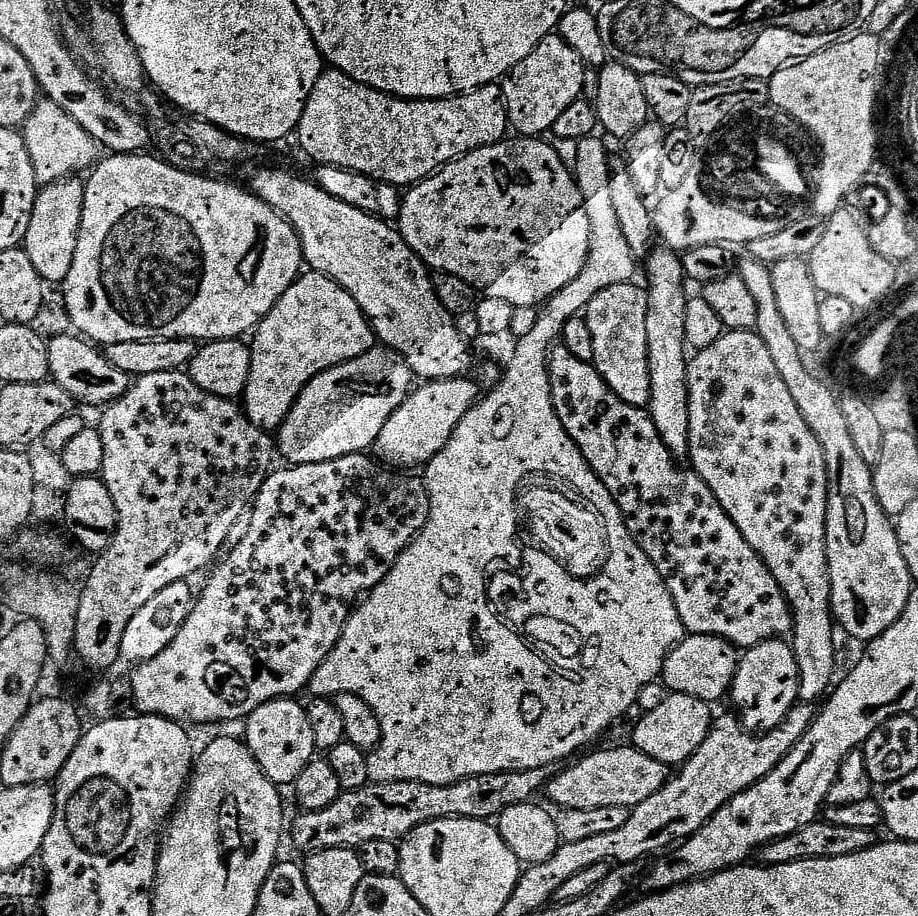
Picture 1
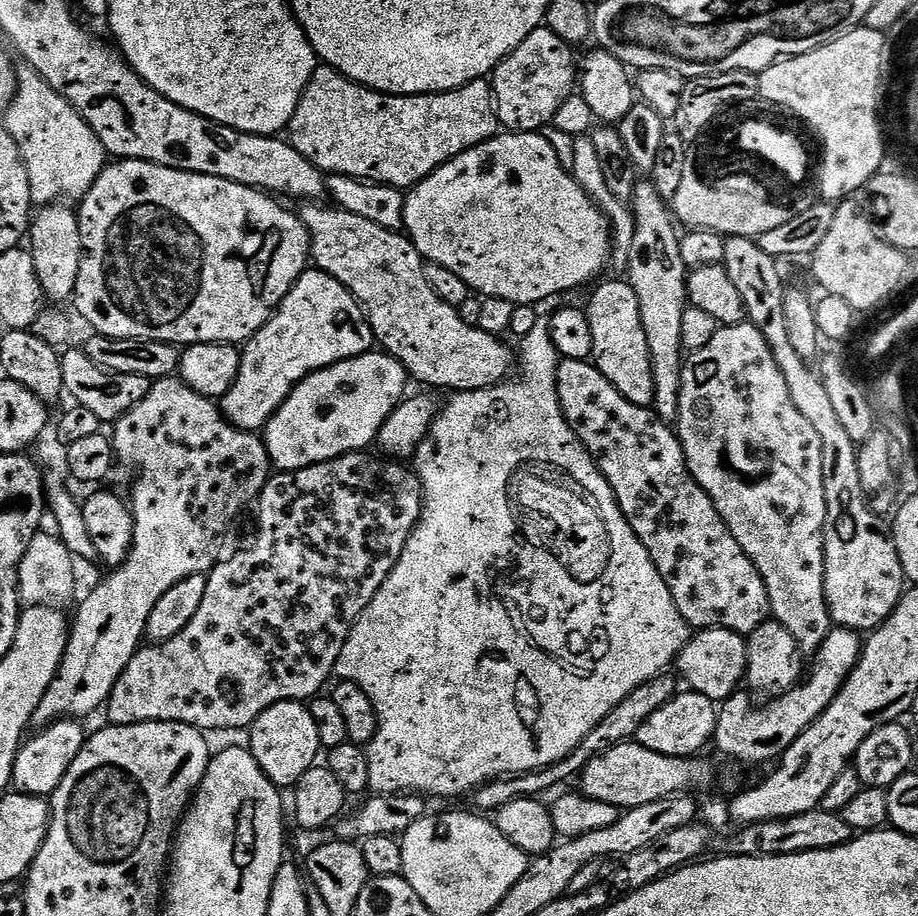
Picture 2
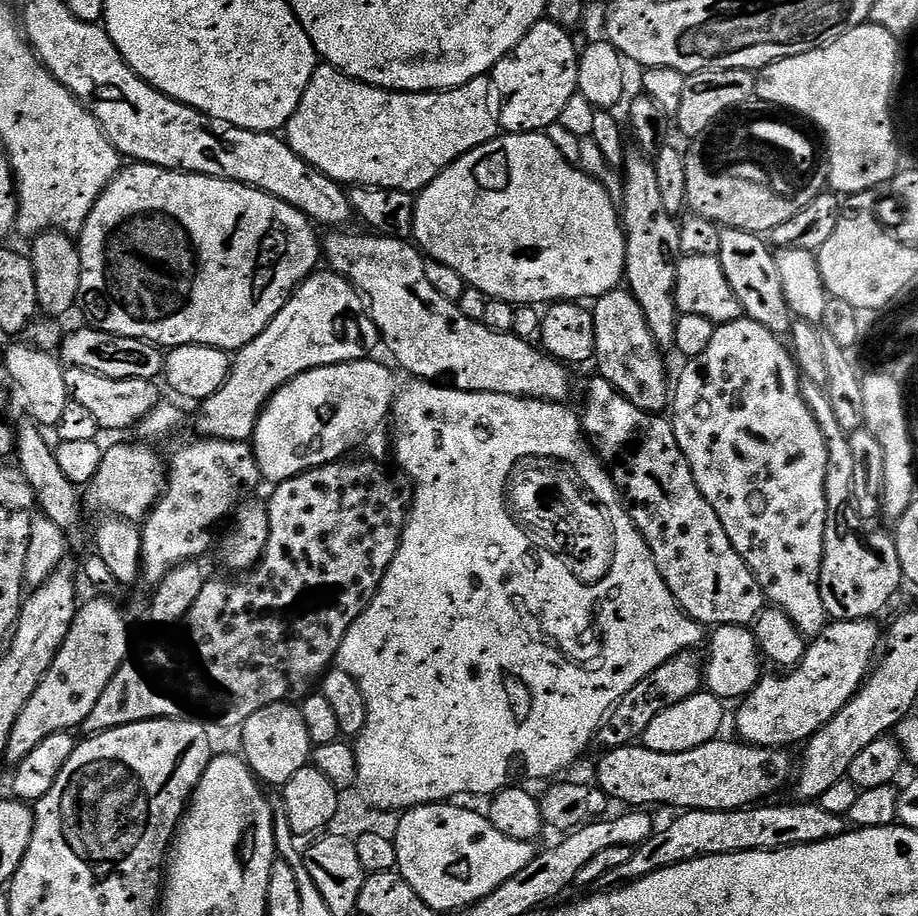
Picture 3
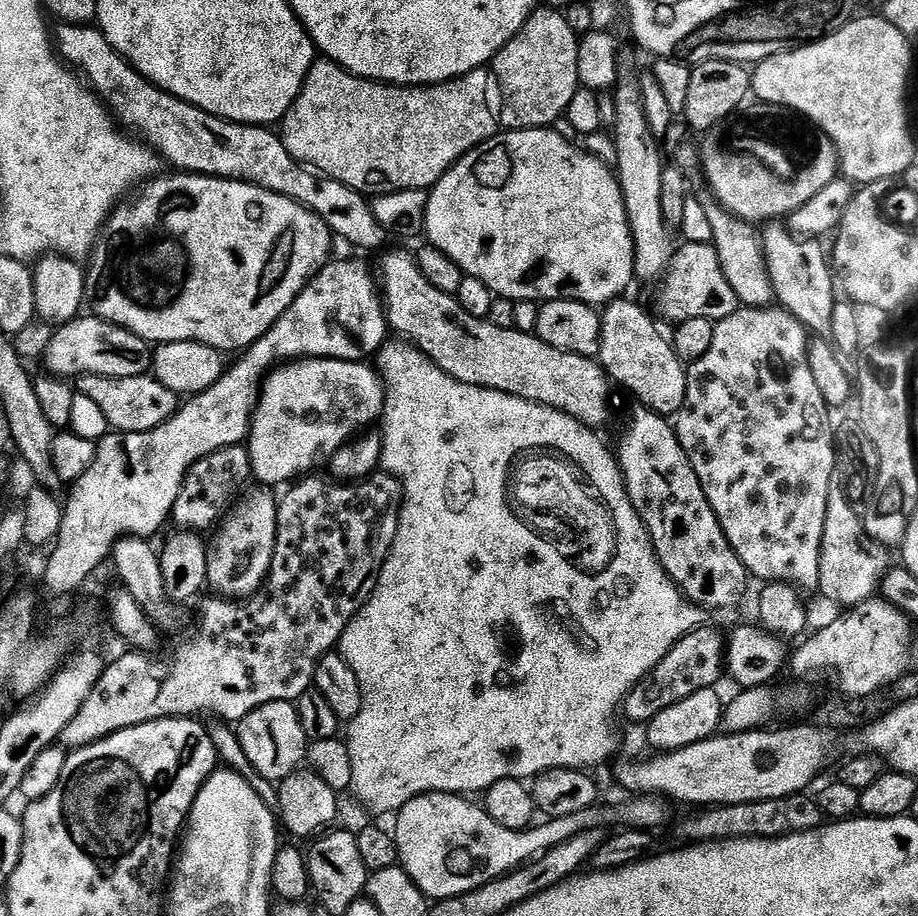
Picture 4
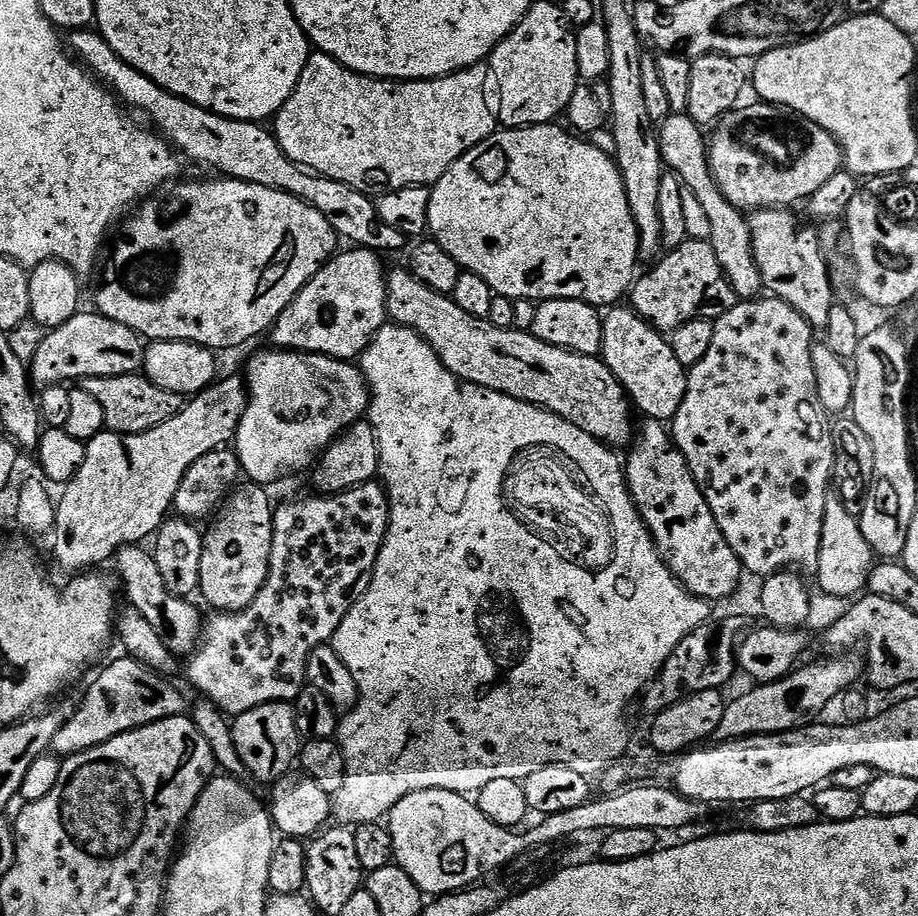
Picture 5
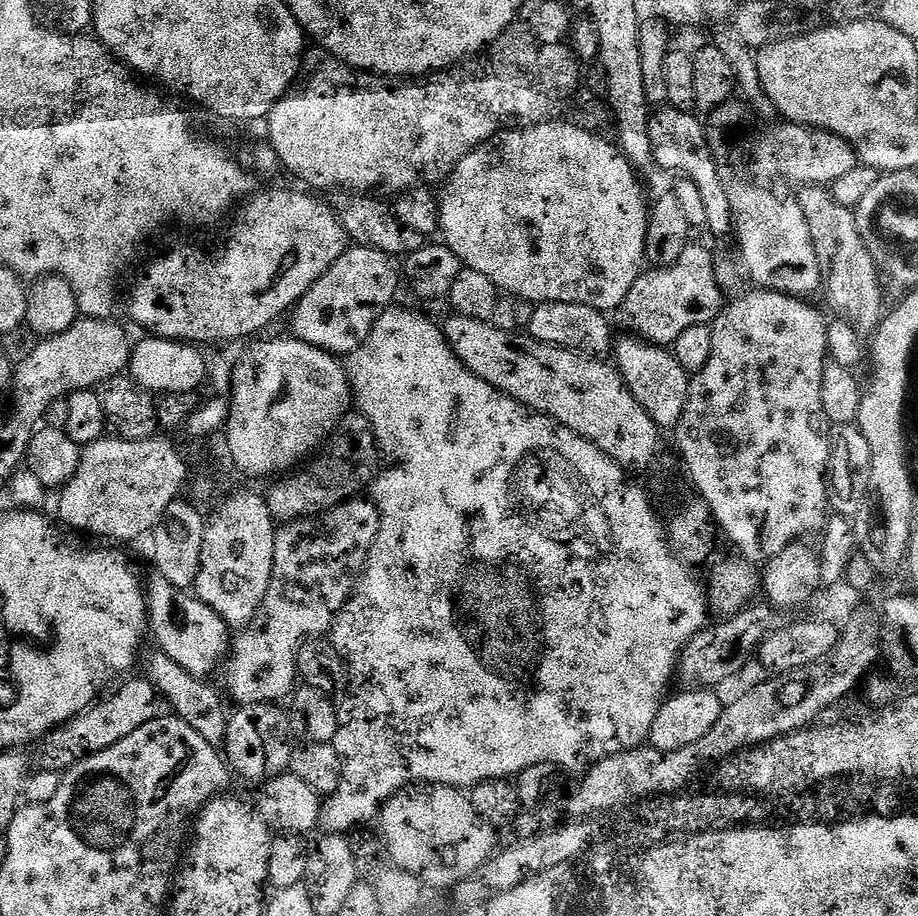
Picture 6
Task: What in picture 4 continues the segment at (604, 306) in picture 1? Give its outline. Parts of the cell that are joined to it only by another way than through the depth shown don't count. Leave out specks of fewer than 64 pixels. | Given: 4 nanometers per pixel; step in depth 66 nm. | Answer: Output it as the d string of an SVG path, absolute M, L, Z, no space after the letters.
M617 298L603 309L600 318L600 355L598 363L613 381L640 399L643 407L665 418L675 417L684 405L688 385L685 365L672 349L672 341L656 329L654 321L640 304L629 298Z

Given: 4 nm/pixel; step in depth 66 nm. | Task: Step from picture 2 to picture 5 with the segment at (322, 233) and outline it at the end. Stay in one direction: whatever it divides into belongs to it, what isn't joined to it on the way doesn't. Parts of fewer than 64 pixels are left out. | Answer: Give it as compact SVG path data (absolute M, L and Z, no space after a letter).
M404 270L404 272L396 272L387 277L388 282L388 316L391 317L393 321L397 324L401 324L402 326L406 326L410 330L414 330L418 335L435 352L438 354L438 358L440 361L444 363L446 366L446 370L450 370L456 375L460 380L465 380L466 382L470 382L471 384L477 384L478 386L486 386L490 390L494 390L495 392L501 392L502 394L506 394L510 398L518 398L522 402L526 402L527 404L535 404L537 408L544 408L547 412L552 412L556 416L561 416L562 418L566 418L570 422L574 422L574 426L578 426L582 430L586 430L586 434L590 434L595 438L595 440L599 440L603 442L605 445L611 446L613 449L620 448L625 444L625 446L631 445L634 440L634 428L632 432L632 412L634 413L633 405L630 403L628 399L627 392L624 391L623 386L616 381L614 378L614 374L609 370L607 366L605 366L603 359L594 357L594 356L583 356L582 354L578 354L577 352L567 352L565 348L559 348L558 346L550 346L546 342L542 342L538 339L537 336L533 336L531 331L524 330L524 332L520 332L521 330L517 330L516 328L499 328L498 326L494 326L488 319L479 320L478 318L474 318L470 314L466 314L466 310L462 310L455 302L452 301L451 295L445 294L443 292L435 292L434 290L430 290L430 286L426 286L421 282L416 275L413 274L410 270Z

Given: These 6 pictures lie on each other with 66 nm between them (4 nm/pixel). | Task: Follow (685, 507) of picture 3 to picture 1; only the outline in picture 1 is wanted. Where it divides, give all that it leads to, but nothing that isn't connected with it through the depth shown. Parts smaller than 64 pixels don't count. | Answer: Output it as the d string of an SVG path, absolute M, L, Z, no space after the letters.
M556 346L551 349L548 357L548 377L550 378L554 410L562 422L566 434L570 434L570 438L576 443L578 450L594 470L594 474L603 482L606 490L614 498L618 510L624 515L624 528L636 539L638 546L650 558L650 562L654 562L658 574L666 582L666 586L674 598L674 606L682 618L685 629L698 636L721 636L722 639L735 644L740 650L748 649L767 637L791 637L792 618L790 617L788 602L783 595L772 596L772 588L768 588L768 568L760 568L760 564L756 564L758 556L752 556L752 552L748 552L748 543L742 538L742 534L736 536L739 532L738 528L732 528L732 520L729 520L725 508L718 502L718 498L714 496L714 492L710 490L710 486L707 486L705 480L697 474L695 469L686 468L683 471L676 465L679 464L677 457L673 456L666 446L666 442L658 434L658 430L647 411L622 402L622 398L618 398L618 394L614 394L610 390L610 386L606 386L606 382L596 373L595 364L582 358L574 358L574 354L570 354L570 350L566 347Z

